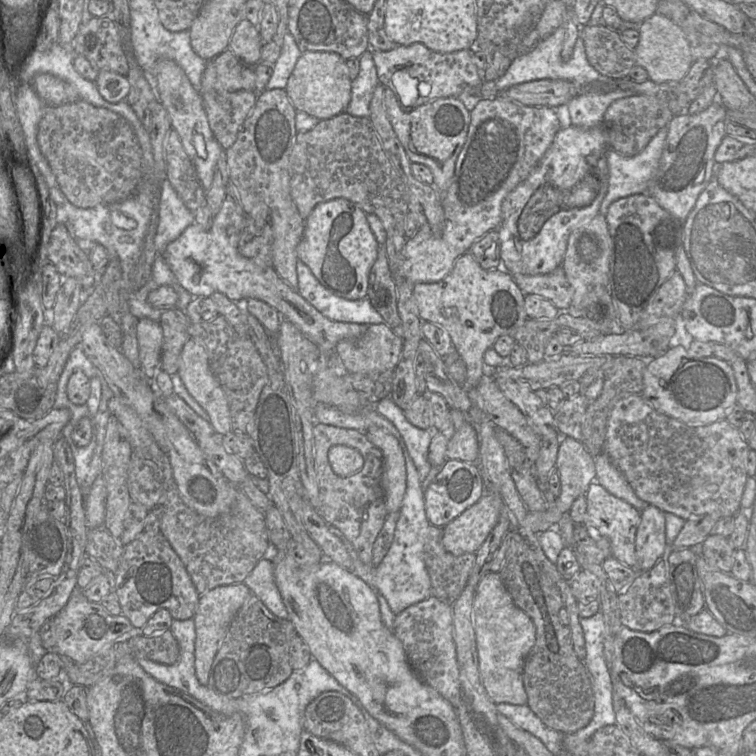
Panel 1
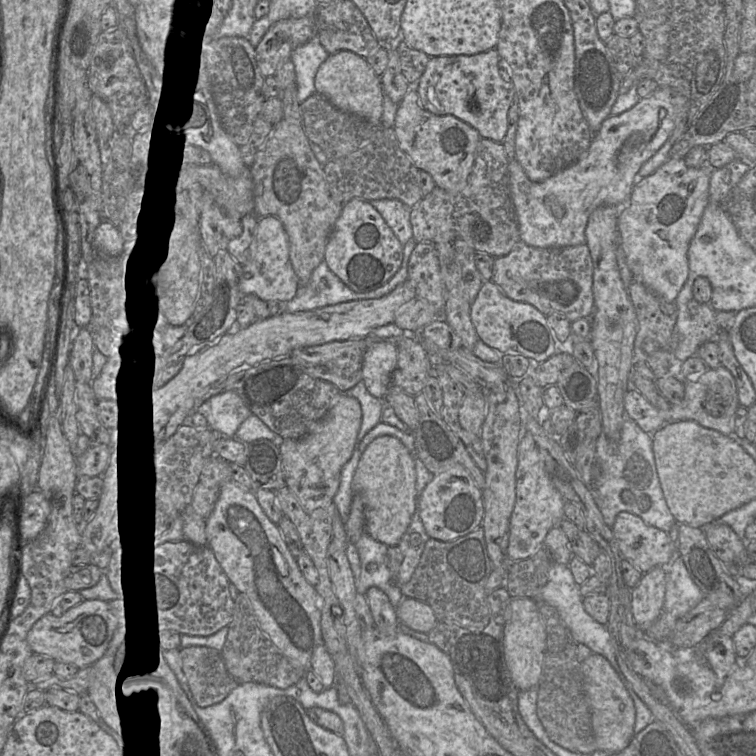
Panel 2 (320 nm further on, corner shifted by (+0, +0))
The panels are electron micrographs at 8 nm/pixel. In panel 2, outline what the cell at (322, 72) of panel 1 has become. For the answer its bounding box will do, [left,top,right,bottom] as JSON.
[315,51,383,125]

